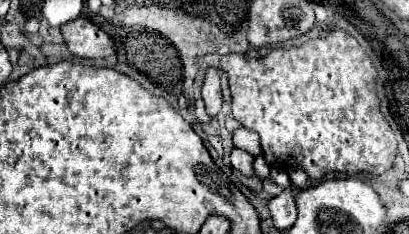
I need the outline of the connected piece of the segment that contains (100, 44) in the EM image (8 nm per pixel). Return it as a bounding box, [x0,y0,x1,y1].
[61,16,115,58]

